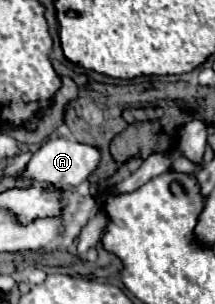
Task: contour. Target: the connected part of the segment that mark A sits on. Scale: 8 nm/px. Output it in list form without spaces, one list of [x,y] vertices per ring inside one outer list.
[[[57,137],[57,139],[45,141],[35,151],[35,155],[31,157],[31,161],[25,169],[25,175],[31,177],[33,181],[47,181],[47,183],[53,183],[59,187],[77,187],[89,179],[89,175],[99,167],[99,163],[101,163],[101,151],[95,145]]]

